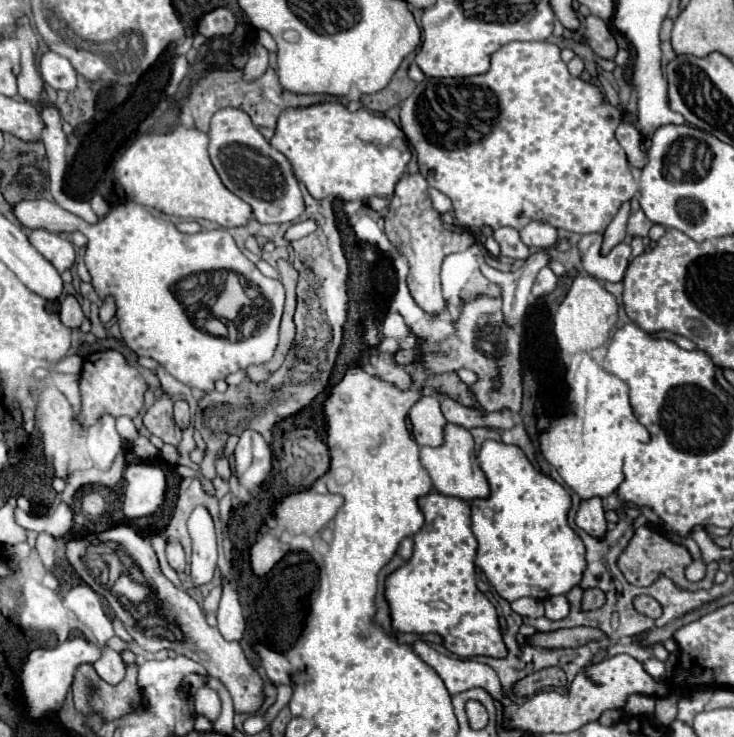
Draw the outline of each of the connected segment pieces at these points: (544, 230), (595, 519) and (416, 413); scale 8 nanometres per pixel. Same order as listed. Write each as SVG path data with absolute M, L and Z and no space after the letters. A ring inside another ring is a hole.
M530 222L526 228L520 230L522 242L530 248L550 248L558 242L558 230L548 222Z
M590 498L590 500L580 504L580 510L576 514L576 526L582 528L592 538L598 538L598 540L604 538L608 524L606 524L606 518L604 518L600 498Z
M424 396L410 408L408 412L412 424L414 424L414 434L416 442L420 446L442 446L444 444L444 428L448 420L444 418L440 410L440 402L436 398Z

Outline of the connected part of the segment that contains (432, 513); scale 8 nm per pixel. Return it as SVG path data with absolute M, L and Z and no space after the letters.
M432 492L420 500L420 508L424 512L426 524L414 536L414 554L412 558L398 568L394 574L386 578L386 600L390 602L392 610L392 626L398 632L412 632L412 634L430 634L436 632L444 638L444 646L460 656L492 656L492 658L506 658L508 650L502 640L502 630L498 622L498 612L494 604L476 588L476 536L470 528L470 506L460 498L448 498L438 492Z

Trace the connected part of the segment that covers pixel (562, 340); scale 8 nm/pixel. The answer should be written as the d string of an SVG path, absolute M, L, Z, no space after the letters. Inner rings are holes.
M576 276L566 298L558 306L554 314L554 336L558 340L558 346L564 352L590 352L598 346L602 346L612 326L618 320L618 304L616 298L604 290L604 286L592 278L592 276Z

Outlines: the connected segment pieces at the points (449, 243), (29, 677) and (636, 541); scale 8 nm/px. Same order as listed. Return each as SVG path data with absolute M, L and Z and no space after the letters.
M404 174L396 184L396 192L392 196L390 214L384 218L384 228L388 240L398 248L400 254L406 256L410 274L408 274L408 288L414 302L430 316L442 314L446 310L446 300L440 288L440 266L442 260L458 250L466 250L476 244L476 238L470 232L452 232L444 228L442 216L434 210L428 194L428 182L422 174Z
M74 638L68 640L56 648L40 648L30 652L26 664L22 666L20 672L20 684L22 684L22 694L26 700L28 716L30 718L40 718L46 712L54 712L62 708L62 702L68 694L68 688L72 684L74 672L82 662L96 662L102 656L102 650L98 644L84 640L84 638Z
M640 526L634 534L634 538L630 540L628 548L622 552L622 556L618 558L618 568L624 572L624 576L628 578L630 584L634 586L650 586L654 580L658 580L660 576L668 576L670 580L674 580L680 588L690 588L690 590L702 590L702 588L712 588L714 586L714 574L718 570L718 562L710 562L708 564L708 574L704 580L700 582L688 582L684 576L686 566L692 562L692 556L688 554L688 550L680 544L674 544L672 540L664 538L662 534L650 530L648 526Z

